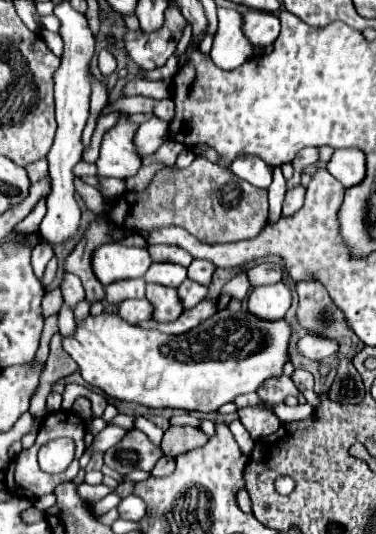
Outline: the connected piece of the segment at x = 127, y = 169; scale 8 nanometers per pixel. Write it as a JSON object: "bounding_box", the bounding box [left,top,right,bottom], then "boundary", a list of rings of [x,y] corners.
{"bounding_box":[96,113,140,179],"boundary":[[[122,113],[118,119],[120,121],[104,133],[96,167],[98,175],[102,177],[128,179],[140,169],[140,153],[134,143],[138,125],[126,113]]]}

